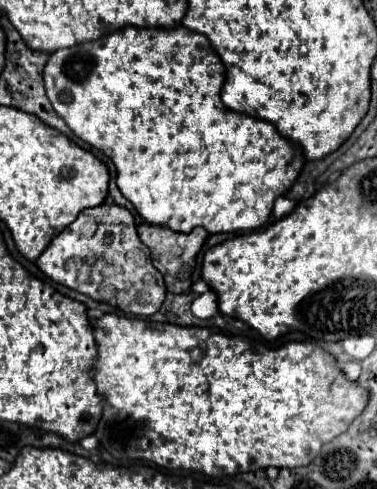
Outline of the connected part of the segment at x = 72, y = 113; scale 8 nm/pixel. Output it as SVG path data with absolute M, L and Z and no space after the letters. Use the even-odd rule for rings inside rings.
M181 23L175 25L173 29L139 29L139 27L123 27L115 33L109 33L97 41L89 41L89 43L81 43L69 49L59 49L57 53L51 53L45 71L45 89L47 89L47 97L53 105L53 109L65 119L65 123L73 129L73 133L77 137L81 137L83 141L87 141L89 145L101 149L107 157L113 159L115 167L117 167L117 185L121 189L121 193L135 205L135 209L139 211L139 215L153 223L153 225L167 225L173 231L181 231L181 233L189 233L193 231L193 227L203 227L209 233L229 233L229 231L255 231L259 227L263 227L273 211L273 203L277 197L285 195L295 179L299 177L303 165L305 165L305 155L303 151L297 147L297 143L285 139L279 135L279 131L275 129L273 123L269 121L261 121L261 119L253 119L249 115L231 111L223 105L221 101L221 87L225 81L225 67L219 59L219 55L213 51L209 39L201 33L189 31L185 29Z

